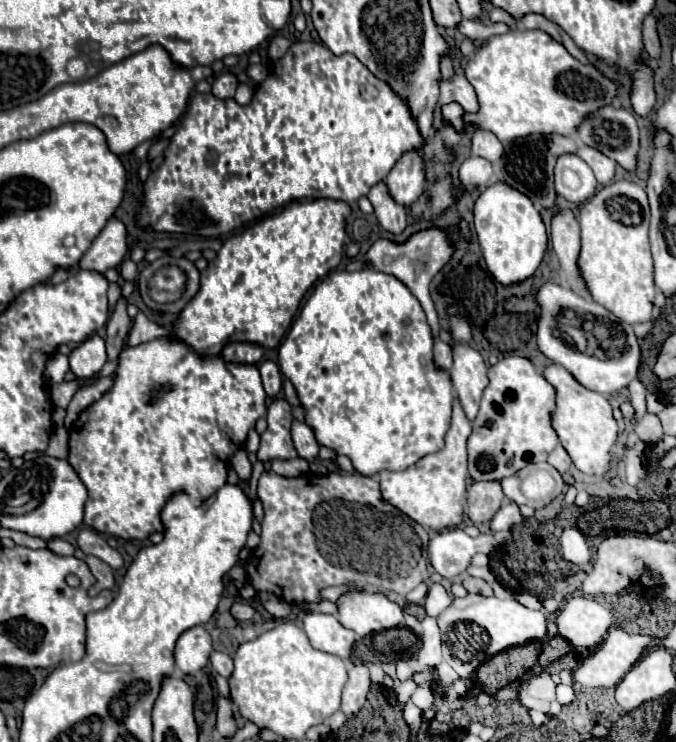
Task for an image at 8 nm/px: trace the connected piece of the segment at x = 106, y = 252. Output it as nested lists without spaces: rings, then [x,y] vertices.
[[[113,217],[105,225],[105,229],[99,233],[99,237],[93,241],[87,255],[81,257],[77,267],[85,269],[85,271],[105,273],[107,269],[119,267],[125,253],[127,253],[125,225]]]

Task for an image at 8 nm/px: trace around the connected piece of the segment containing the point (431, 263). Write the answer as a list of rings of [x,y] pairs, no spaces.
[[[429,227],[429,229],[413,233],[403,243],[395,243],[395,241],[389,241],[389,239],[377,239],[369,247],[369,251],[365,253],[365,263],[371,269],[395,275],[397,279],[401,279],[411,289],[411,293],[419,299],[421,307],[427,313],[427,321],[431,325],[433,337],[439,339],[439,319],[437,319],[437,313],[435,313],[435,307],[433,307],[433,301],[431,301],[431,295],[429,295],[429,283],[431,283],[433,275],[439,273],[445,263],[449,263],[453,253],[455,253],[455,245],[449,241],[447,231],[439,229],[439,227]]]

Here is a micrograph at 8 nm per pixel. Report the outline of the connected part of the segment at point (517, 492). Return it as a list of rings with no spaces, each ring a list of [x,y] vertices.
[[[517,473],[517,475],[513,475],[513,477],[507,477],[507,479],[503,479],[501,481],[501,487],[503,487],[503,493],[511,499],[511,501],[515,501],[515,503],[527,503],[529,499],[521,493],[521,473]]]

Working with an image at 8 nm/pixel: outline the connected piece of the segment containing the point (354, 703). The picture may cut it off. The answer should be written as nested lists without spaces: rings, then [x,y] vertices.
[[[365,663],[351,665],[349,667],[349,681],[343,687],[343,705],[341,705],[341,711],[347,717],[355,715],[363,707],[369,687],[371,687],[371,679],[369,679],[367,665]]]

